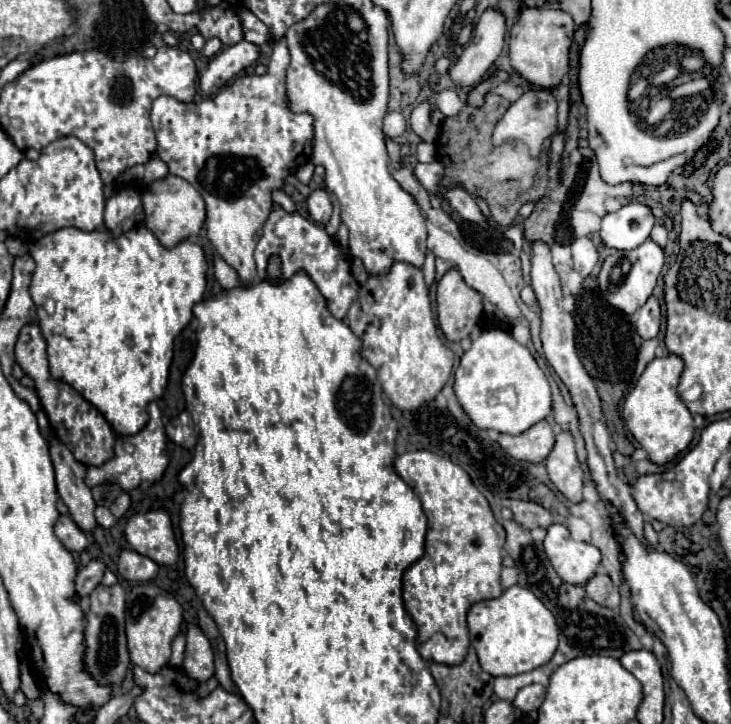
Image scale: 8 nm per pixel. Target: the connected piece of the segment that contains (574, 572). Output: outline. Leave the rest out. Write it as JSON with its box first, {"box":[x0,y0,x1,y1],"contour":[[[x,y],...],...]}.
{"box":[544,525,600,585],"contour":[[[550,525],[544,539],[544,551],[564,583],[586,585],[600,565],[598,547],[574,541],[564,525]]]}

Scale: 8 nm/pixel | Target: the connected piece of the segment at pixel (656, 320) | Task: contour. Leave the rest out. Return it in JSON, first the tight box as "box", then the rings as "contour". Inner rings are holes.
{"box":[631,297,662,339],"contour":[[[650,297],[644,307],[640,307],[631,317],[636,331],[642,339],[654,339],[660,333],[660,321],[662,321],[662,309],[660,301],[656,297]]]}

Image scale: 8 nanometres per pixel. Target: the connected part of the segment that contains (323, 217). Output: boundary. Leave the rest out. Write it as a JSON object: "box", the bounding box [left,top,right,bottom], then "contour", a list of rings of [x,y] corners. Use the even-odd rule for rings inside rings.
{"box":[308,189,332,225],"contour":[[[314,189],[308,195],[308,213],[320,225],[326,225],[330,221],[332,201],[330,201],[330,195],[328,195],[326,189]]]}

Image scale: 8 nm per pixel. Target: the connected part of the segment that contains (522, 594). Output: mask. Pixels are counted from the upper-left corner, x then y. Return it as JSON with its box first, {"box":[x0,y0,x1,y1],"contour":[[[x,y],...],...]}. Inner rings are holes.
{"box":[468,585,558,677],"contour":[[[520,585],[508,587],[496,599],[486,599],[486,601],[474,603],[468,609],[468,629],[470,629],[470,643],[472,643],[474,651],[478,653],[482,669],[486,673],[490,673],[492,677],[520,675],[520,673],[532,671],[540,665],[546,665],[552,659],[552,655],[558,647],[558,625],[556,625],[556,619],[554,619],[552,611],[546,609],[544,603],[530,589],[520,587]]]}

